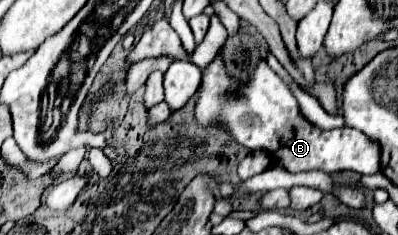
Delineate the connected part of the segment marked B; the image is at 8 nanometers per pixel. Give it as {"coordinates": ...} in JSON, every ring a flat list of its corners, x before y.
{"coordinates":[[216,57,202,73,202,85,196,103,196,121,202,125,222,123,222,127,250,151,266,151,288,171,322,169,326,173,356,171,372,175,380,171,380,149,362,131,352,127,324,131,312,125,300,111,290,85,278,77,266,61,258,63,252,81,236,83,226,75,224,63]]}

